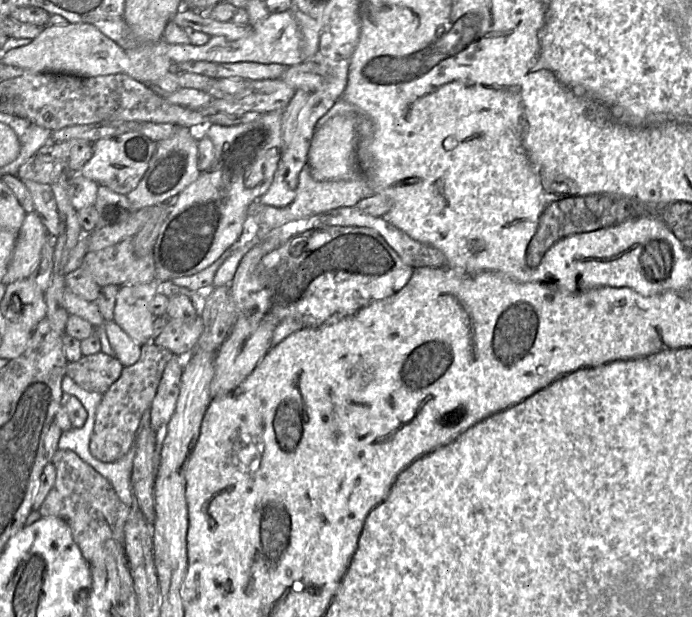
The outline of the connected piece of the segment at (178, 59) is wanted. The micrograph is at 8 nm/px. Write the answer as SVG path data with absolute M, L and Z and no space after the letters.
M290 11L270 14L269 17L253 25L250 34L238 40L229 40L225 36L210 36L209 41L201 46L193 44L169 44L160 41L165 53L174 65L187 61L208 61L218 63L256 62L263 64L281 64L294 66L305 61L302 51L302 36Z

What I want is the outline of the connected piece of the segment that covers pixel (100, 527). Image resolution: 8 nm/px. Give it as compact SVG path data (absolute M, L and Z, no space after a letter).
M59 449L52 458L56 467L56 480L38 509L42 517L63 519L88 563L105 557L125 555L125 526L131 508L118 497L111 483L85 463L75 452Z

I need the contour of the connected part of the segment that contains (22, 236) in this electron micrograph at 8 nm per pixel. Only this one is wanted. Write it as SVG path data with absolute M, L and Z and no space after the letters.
M35 211L26 213L2 284L30 277L40 262L43 246L49 237L39 215Z

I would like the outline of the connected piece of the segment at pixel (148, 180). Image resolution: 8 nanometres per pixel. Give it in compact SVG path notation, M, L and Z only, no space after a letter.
M177 126L169 138L157 142L148 169L137 187L126 195L133 211L137 212L142 208L162 204L177 197L200 174L197 154L197 138L187 127Z

